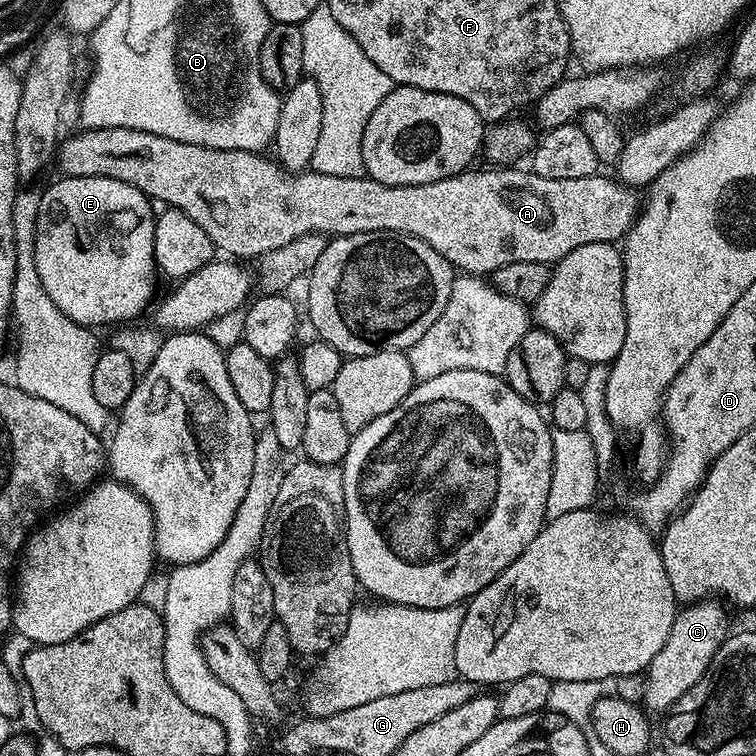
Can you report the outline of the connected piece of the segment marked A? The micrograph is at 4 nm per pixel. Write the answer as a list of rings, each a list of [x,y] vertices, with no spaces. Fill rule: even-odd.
[[[90,128],[80,130],[77,136],[72,136],[69,140],[64,138],[59,141],[59,156],[61,173],[64,176],[77,176],[78,178],[118,178],[118,182],[126,182],[130,186],[142,190],[142,194],[148,197],[149,200],[153,202],[159,202],[161,200],[161,205],[176,208],[180,212],[186,213],[190,218],[194,218],[194,222],[198,222],[198,226],[202,226],[202,230],[206,230],[206,234],[210,238],[212,245],[228,258],[244,258],[240,256],[261,258],[266,254],[270,254],[271,251],[278,250],[279,247],[286,246],[294,241],[294,239],[302,237],[302,234],[310,234],[311,232],[320,232],[327,238],[349,236],[350,234],[366,234],[367,232],[397,232],[403,236],[413,236],[422,242],[426,242],[426,246],[438,250],[438,254],[442,254],[442,258],[446,258],[446,262],[450,262],[453,269],[459,270],[461,273],[491,274],[510,262],[542,262],[543,264],[552,266],[566,254],[570,254],[570,250],[578,250],[578,246],[590,246],[590,242],[611,244],[613,242],[623,241],[638,215],[638,200],[636,204],[637,193],[633,189],[627,188],[625,184],[620,183],[619,180],[613,178],[611,175],[608,175],[608,177],[603,176],[603,174],[587,176],[586,178],[542,178],[537,172],[533,172],[527,167],[524,167],[524,169],[506,168],[510,166],[492,166],[494,168],[490,169],[489,172],[469,170],[467,172],[460,172],[457,176],[442,178],[438,182],[426,182],[418,186],[386,186],[382,182],[365,178],[364,176],[359,176],[358,178],[338,178],[334,174],[322,174],[321,172],[313,172],[311,170],[290,173],[286,169],[281,168],[275,159],[269,158],[267,160],[267,155],[258,152],[207,148],[206,146],[198,146],[197,144],[178,142],[174,138],[162,138],[158,134],[150,134],[146,130],[130,130],[129,128]]]

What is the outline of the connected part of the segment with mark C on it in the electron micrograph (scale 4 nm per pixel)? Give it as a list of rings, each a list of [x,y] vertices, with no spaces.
[[[709,598],[698,600],[695,604],[681,607],[674,618],[674,626],[658,654],[650,661],[643,673],[646,694],[642,701],[643,707],[649,713],[667,713],[706,674],[714,654],[722,647],[730,635],[728,629],[728,612],[719,599]]]

